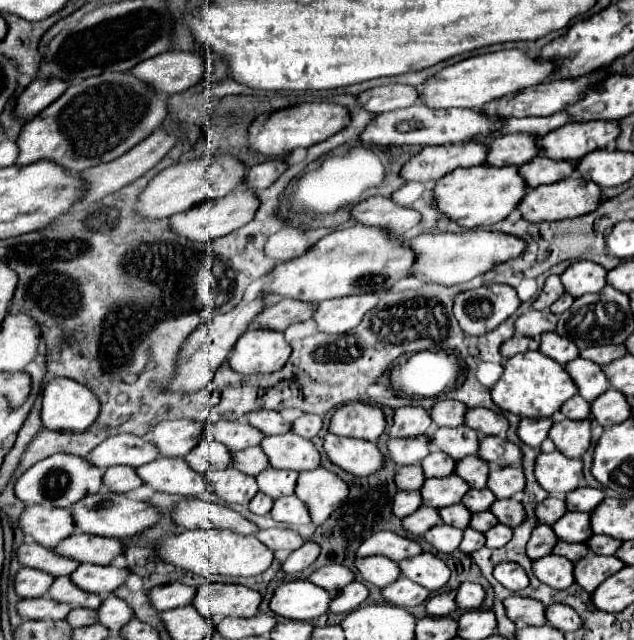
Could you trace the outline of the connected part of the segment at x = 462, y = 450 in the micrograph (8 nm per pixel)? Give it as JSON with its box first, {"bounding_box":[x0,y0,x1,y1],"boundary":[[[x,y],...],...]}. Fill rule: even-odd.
{"bounding_box":[434,424,478,460],"boundary":[[[466,424],[458,428],[438,428],[434,444],[454,460],[460,460],[468,454],[478,454],[478,432],[470,430]]]}

